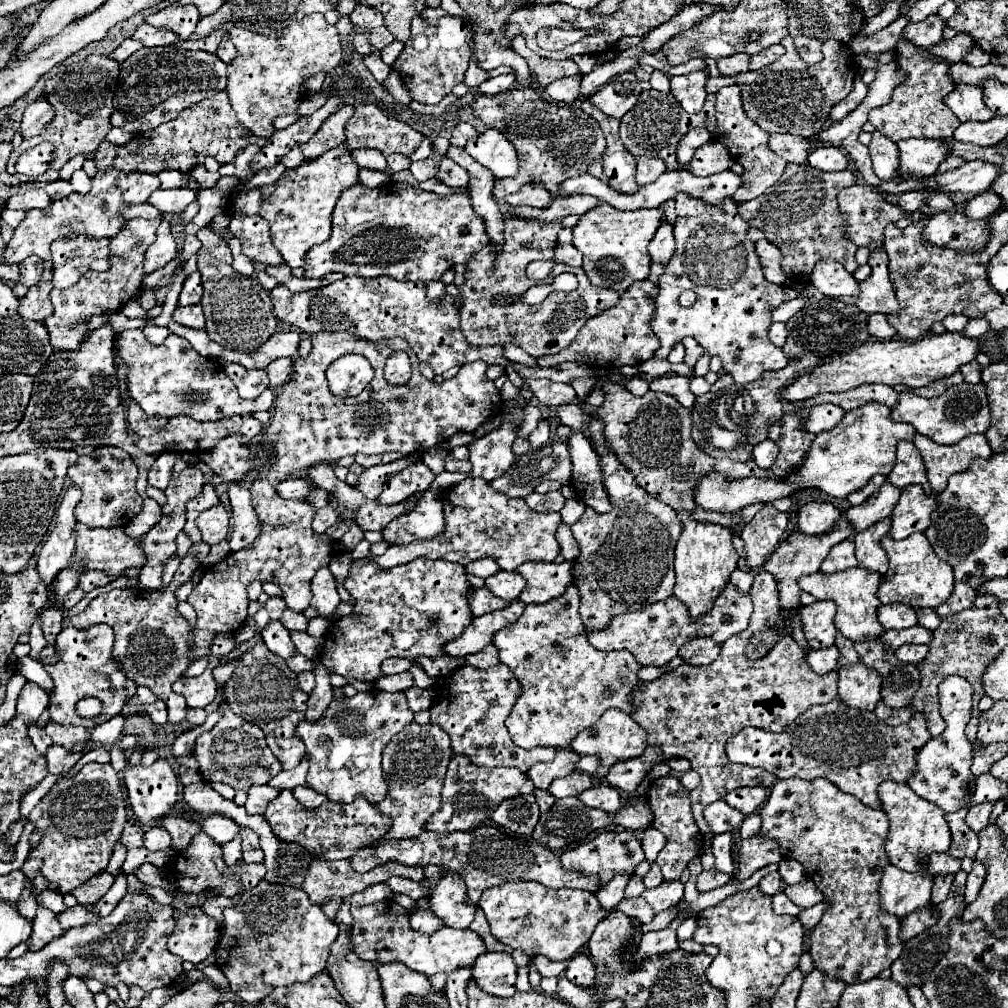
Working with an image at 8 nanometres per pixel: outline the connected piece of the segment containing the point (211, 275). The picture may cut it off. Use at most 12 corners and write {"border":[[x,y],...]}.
{"border":[[199,230],[205,332],[249,354],[275,332],[269,292]]}

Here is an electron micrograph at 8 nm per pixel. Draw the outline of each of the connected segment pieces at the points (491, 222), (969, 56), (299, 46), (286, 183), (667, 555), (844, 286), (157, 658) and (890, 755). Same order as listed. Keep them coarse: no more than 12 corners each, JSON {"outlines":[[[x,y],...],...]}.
{"outlines":[[[451,146],[447,156],[469,172],[471,204],[487,236],[501,242],[503,212],[493,198],[491,170]],[[979,44],[965,54],[969,66],[985,66],[991,54],[981,50]],[[305,16],[269,36],[231,28],[227,96],[269,138],[301,84],[341,62],[335,26]],[[345,144],[255,188],[231,213],[258,214],[291,268],[331,234],[343,188],[359,182]],[[557,418],[593,442],[607,514],[571,526],[589,630],[673,596],[681,522],[617,460],[603,422]],[[831,258],[815,264],[811,284],[831,298],[853,296],[859,282]],[[197,542],[161,590],[111,590],[67,620],[109,624],[127,678],[185,720],[171,684],[191,664],[175,590],[211,546]],[[835,698],[779,734],[743,728],[735,764],[827,778],[879,808],[931,734]]]}

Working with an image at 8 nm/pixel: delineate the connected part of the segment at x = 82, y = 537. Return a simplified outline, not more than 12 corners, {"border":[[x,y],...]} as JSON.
{"border":[[77,522],[77,570],[121,576],[145,564],[125,528]]}

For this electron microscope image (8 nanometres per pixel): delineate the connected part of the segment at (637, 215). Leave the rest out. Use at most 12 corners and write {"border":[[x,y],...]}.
{"border":[[603,202],[573,228],[597,286],[645,280],[661,208],[621,212]]}

